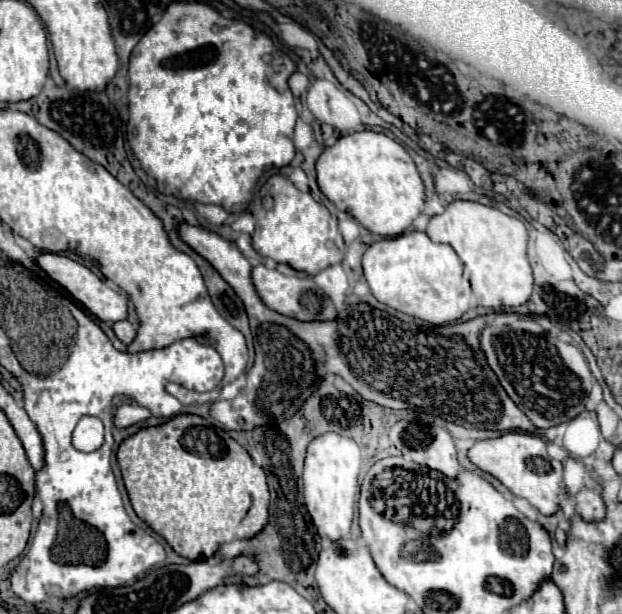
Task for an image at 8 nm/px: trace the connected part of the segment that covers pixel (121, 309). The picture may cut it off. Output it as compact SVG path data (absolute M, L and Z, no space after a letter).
M39 252L35 256L35 262L41 270L49 274L55 282L59 282L75 300L79 300L93 316L97 316L103 322L117 322L127 318L127 296L115 292L109 284L105 284L97 274L93 274L87 266L81 262L65 256L65 254L53 254L53 252Z

